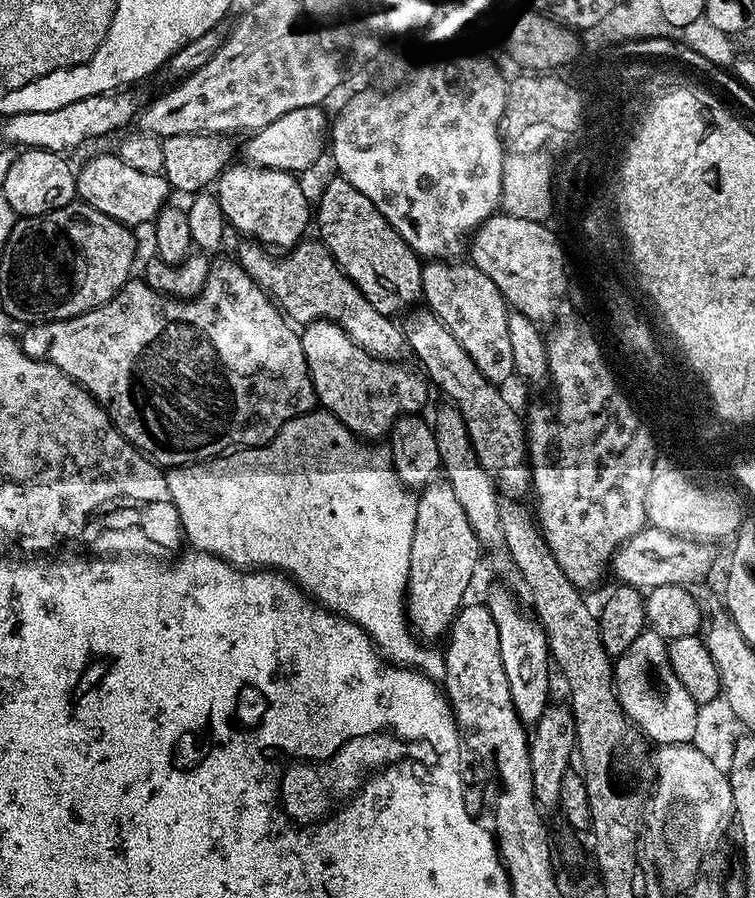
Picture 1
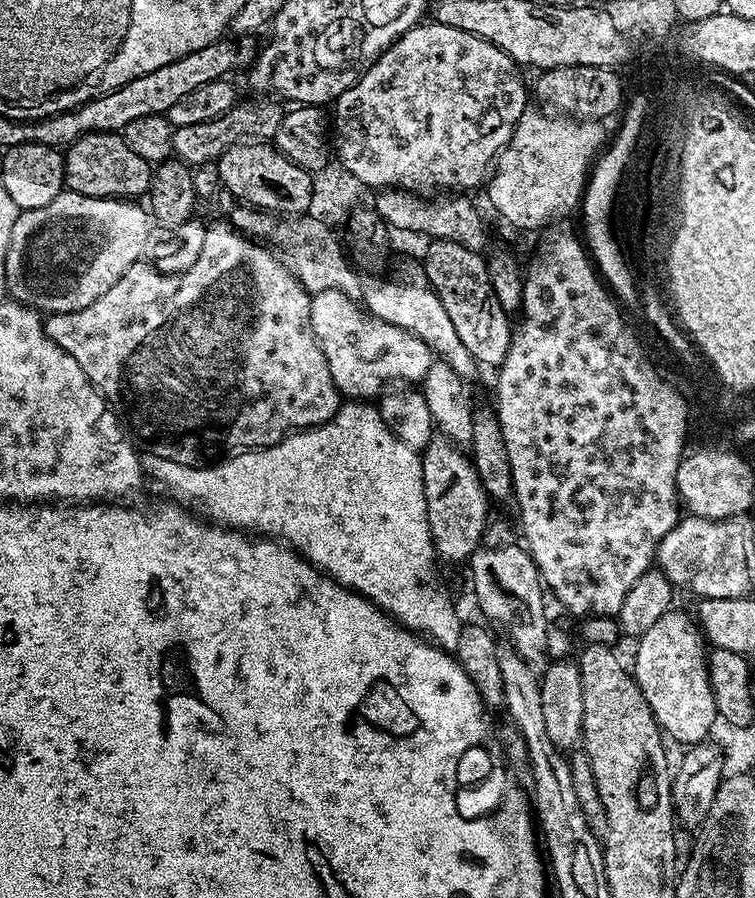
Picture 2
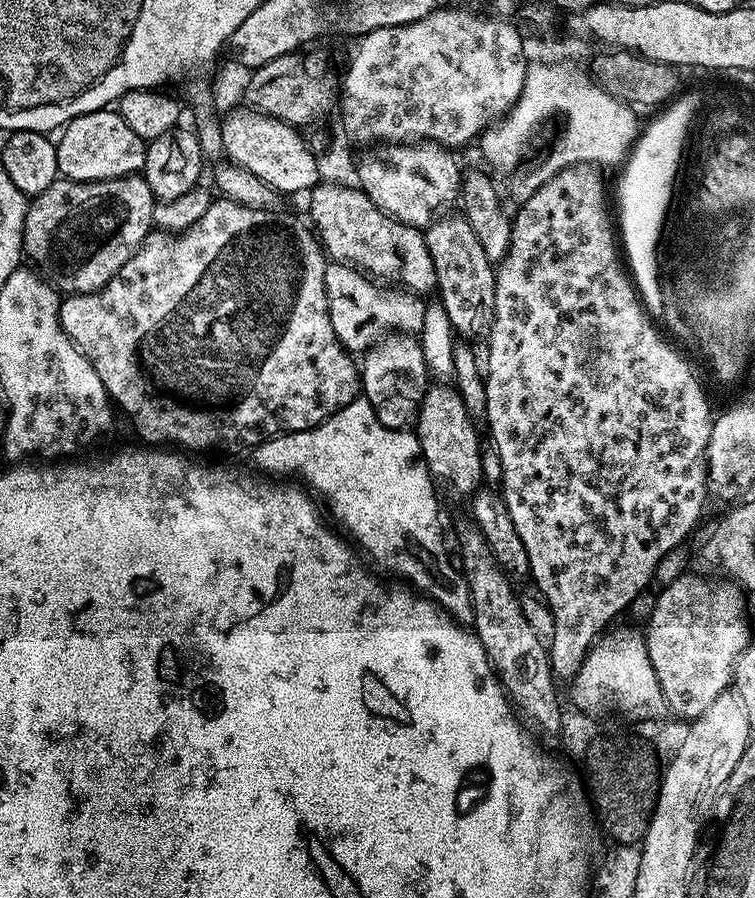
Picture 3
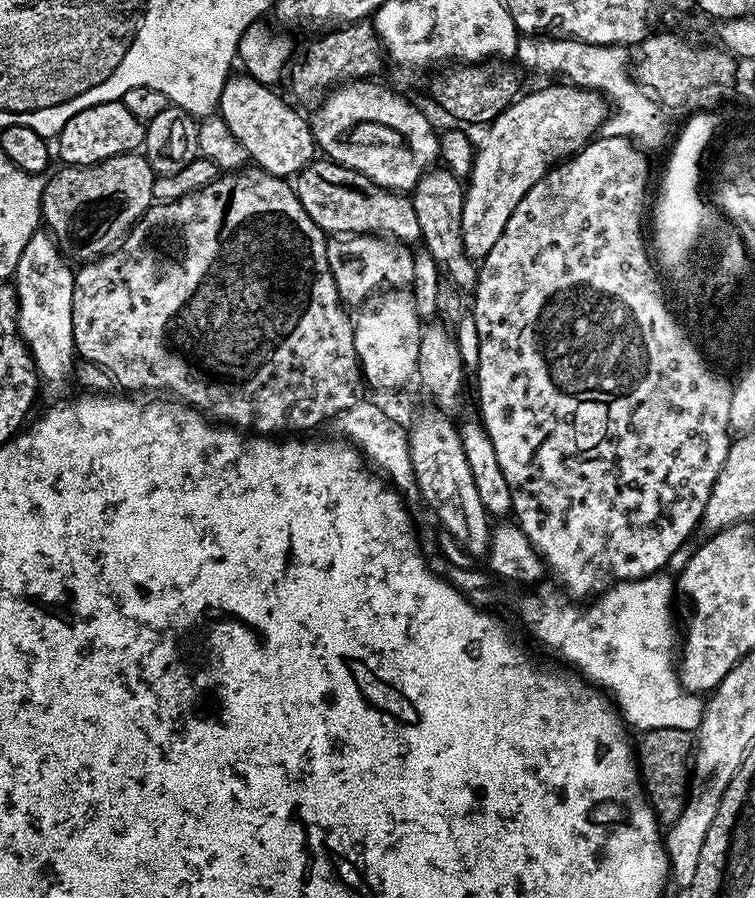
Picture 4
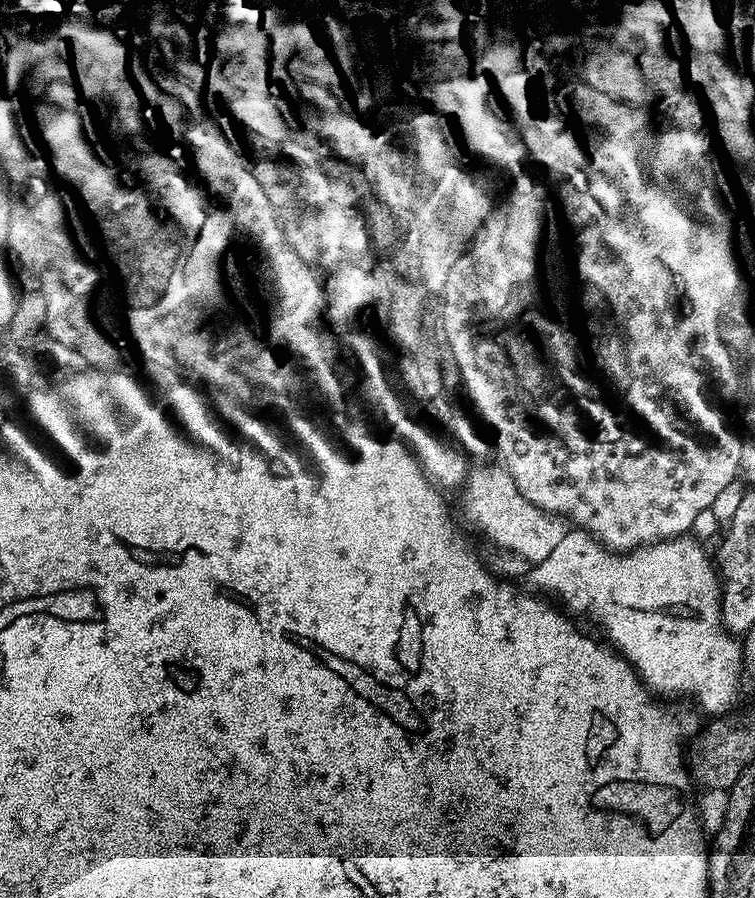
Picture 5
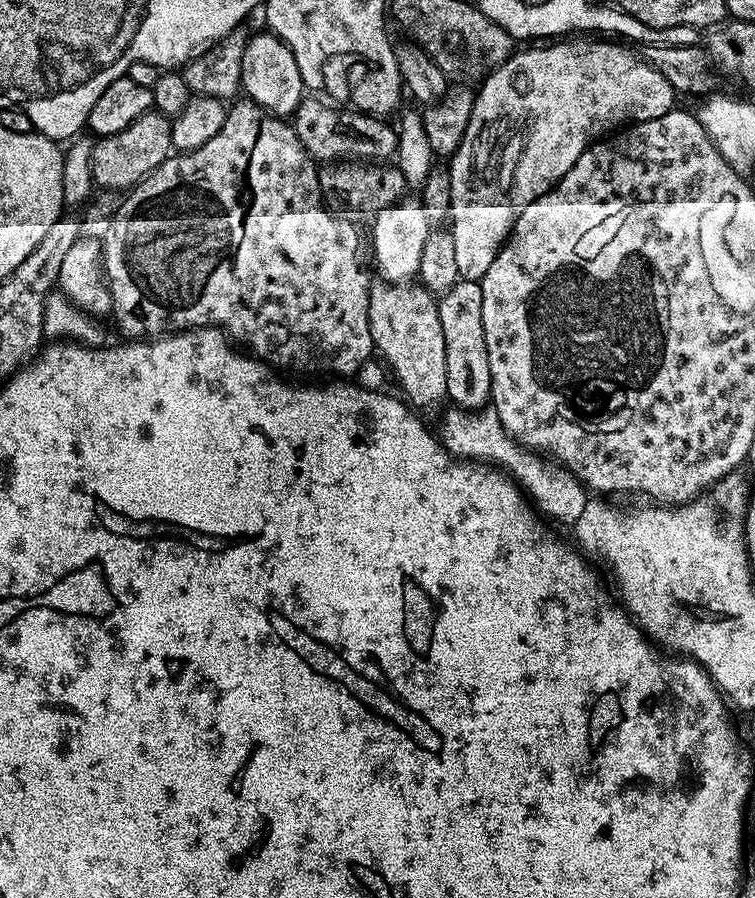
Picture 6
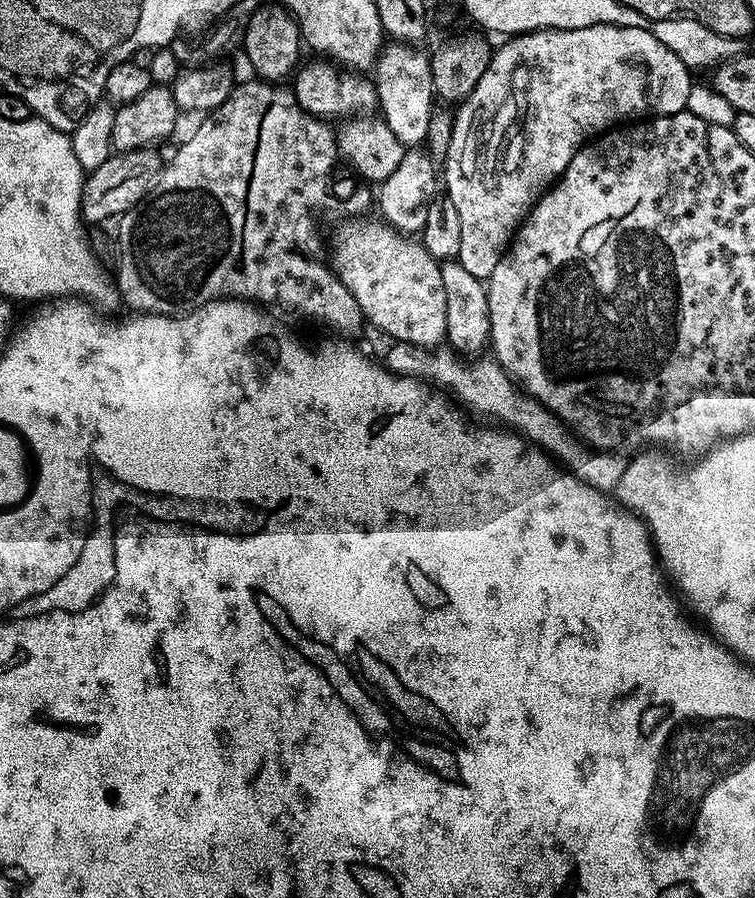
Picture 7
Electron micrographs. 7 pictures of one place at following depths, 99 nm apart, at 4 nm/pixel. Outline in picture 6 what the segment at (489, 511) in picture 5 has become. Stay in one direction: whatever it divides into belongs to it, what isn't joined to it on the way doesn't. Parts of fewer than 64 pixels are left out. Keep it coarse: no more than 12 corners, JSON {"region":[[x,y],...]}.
{"region":[[449,407],[445,448],[501,466],[549,521],[580,521],[590,496],[519,448],[495,411]]}

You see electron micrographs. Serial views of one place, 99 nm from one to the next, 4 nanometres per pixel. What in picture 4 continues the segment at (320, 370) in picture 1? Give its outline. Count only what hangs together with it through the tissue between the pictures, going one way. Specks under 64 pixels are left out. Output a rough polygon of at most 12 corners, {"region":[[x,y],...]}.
{"region":[[371,234],[329,241],[327,264],[345,305],[408,286],[415,253]]}

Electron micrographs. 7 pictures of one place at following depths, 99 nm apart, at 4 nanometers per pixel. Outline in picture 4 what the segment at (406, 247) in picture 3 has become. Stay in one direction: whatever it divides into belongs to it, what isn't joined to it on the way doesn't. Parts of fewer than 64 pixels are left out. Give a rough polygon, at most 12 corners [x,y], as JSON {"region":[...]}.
{"region":[[333,160],[294,187],[325,234],[420,240],[407,195]]}

